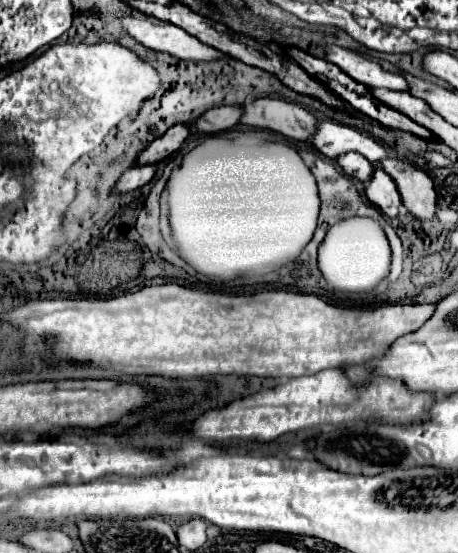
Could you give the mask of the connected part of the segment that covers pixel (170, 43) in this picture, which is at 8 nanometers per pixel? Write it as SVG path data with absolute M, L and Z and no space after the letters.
M123 19L123 27L145 47L151 47L155 51L171 53L179 59L193 59L193 61L213 61L217 57L225 57L225 53L215 51L209 45L203 45L197 37L187 35L183 29L167 23L151 23L147 19Z

